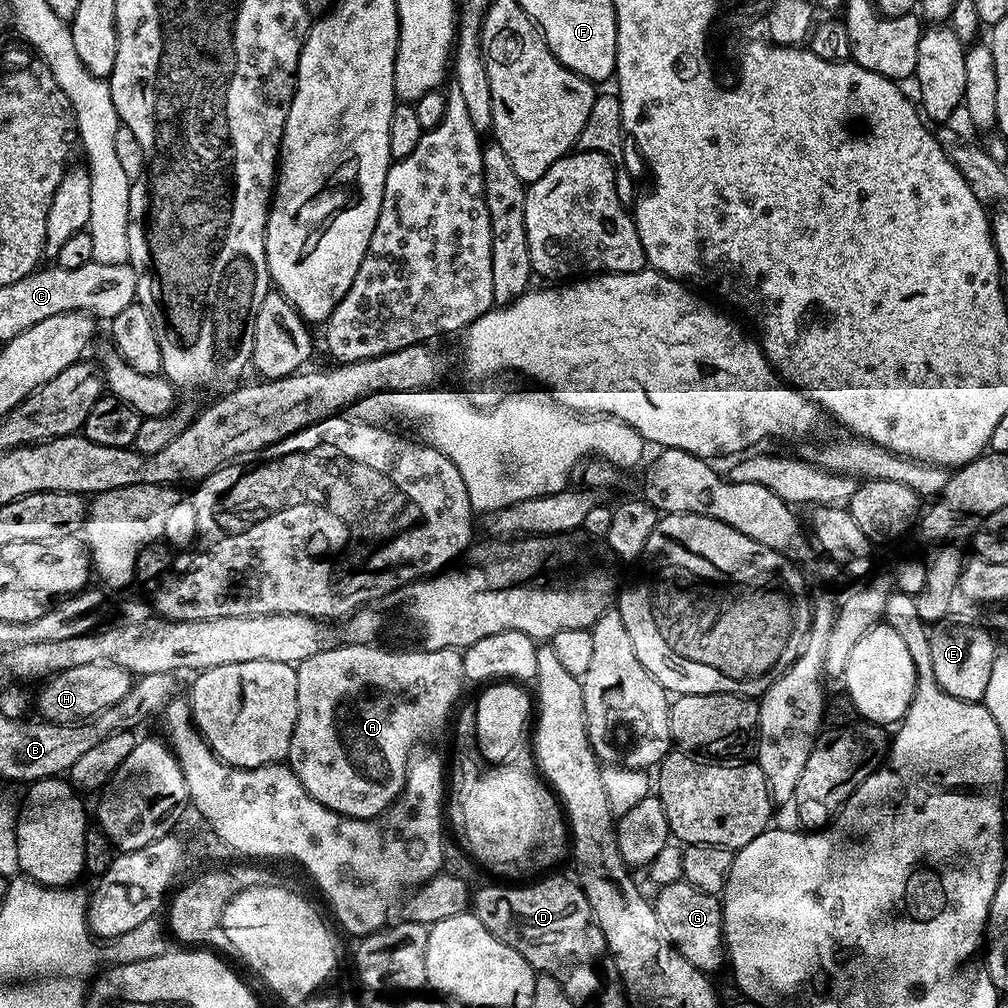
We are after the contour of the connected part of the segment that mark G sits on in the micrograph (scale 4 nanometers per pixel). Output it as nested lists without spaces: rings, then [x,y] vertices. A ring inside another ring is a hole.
[[[684,878],[679,883],[665,887],[659,894],[658,915],[670,942],[695,969],[714,974],[731,955],[728,947],[726,904],[721,893],[711,892]]]

